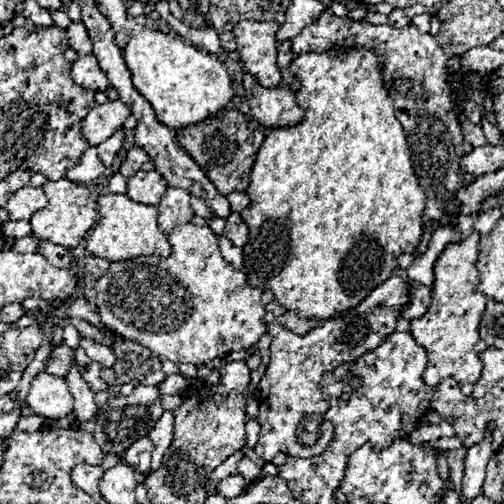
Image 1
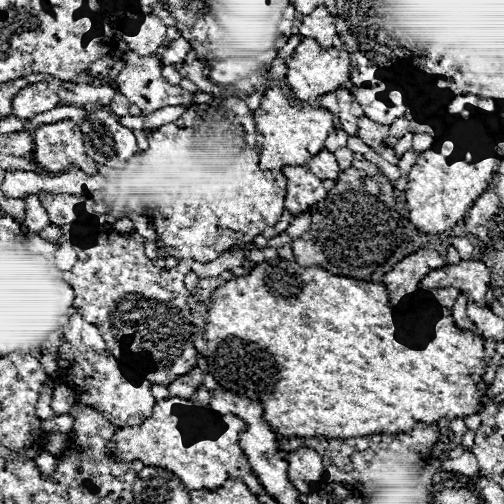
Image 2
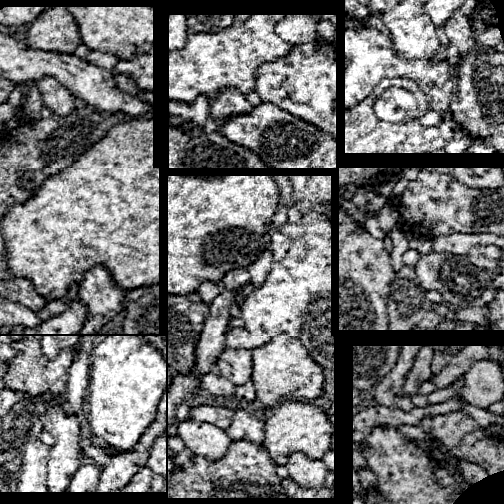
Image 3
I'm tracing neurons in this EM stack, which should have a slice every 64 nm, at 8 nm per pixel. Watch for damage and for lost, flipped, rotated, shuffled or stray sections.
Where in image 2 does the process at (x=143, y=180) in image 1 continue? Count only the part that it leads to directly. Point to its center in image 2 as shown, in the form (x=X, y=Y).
(x=325, y=166)

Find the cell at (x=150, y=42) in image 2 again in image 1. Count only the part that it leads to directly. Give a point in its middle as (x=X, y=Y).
(x=51, y=397)

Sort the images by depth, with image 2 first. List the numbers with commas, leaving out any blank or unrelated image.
2, 3, 1

